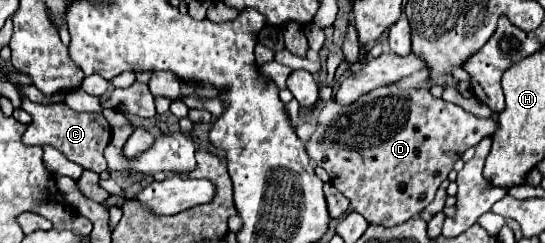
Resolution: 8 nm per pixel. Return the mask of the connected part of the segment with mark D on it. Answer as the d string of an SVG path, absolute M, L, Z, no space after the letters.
M391 84L341 108L327 128L317 126L307 142L307 154L315 166L327 170L333 186L349 198L355 212L371 224L397 226L419 216L463 152L497 128L495 118L479 118L457 104L435 98L425 88L403 90Z

